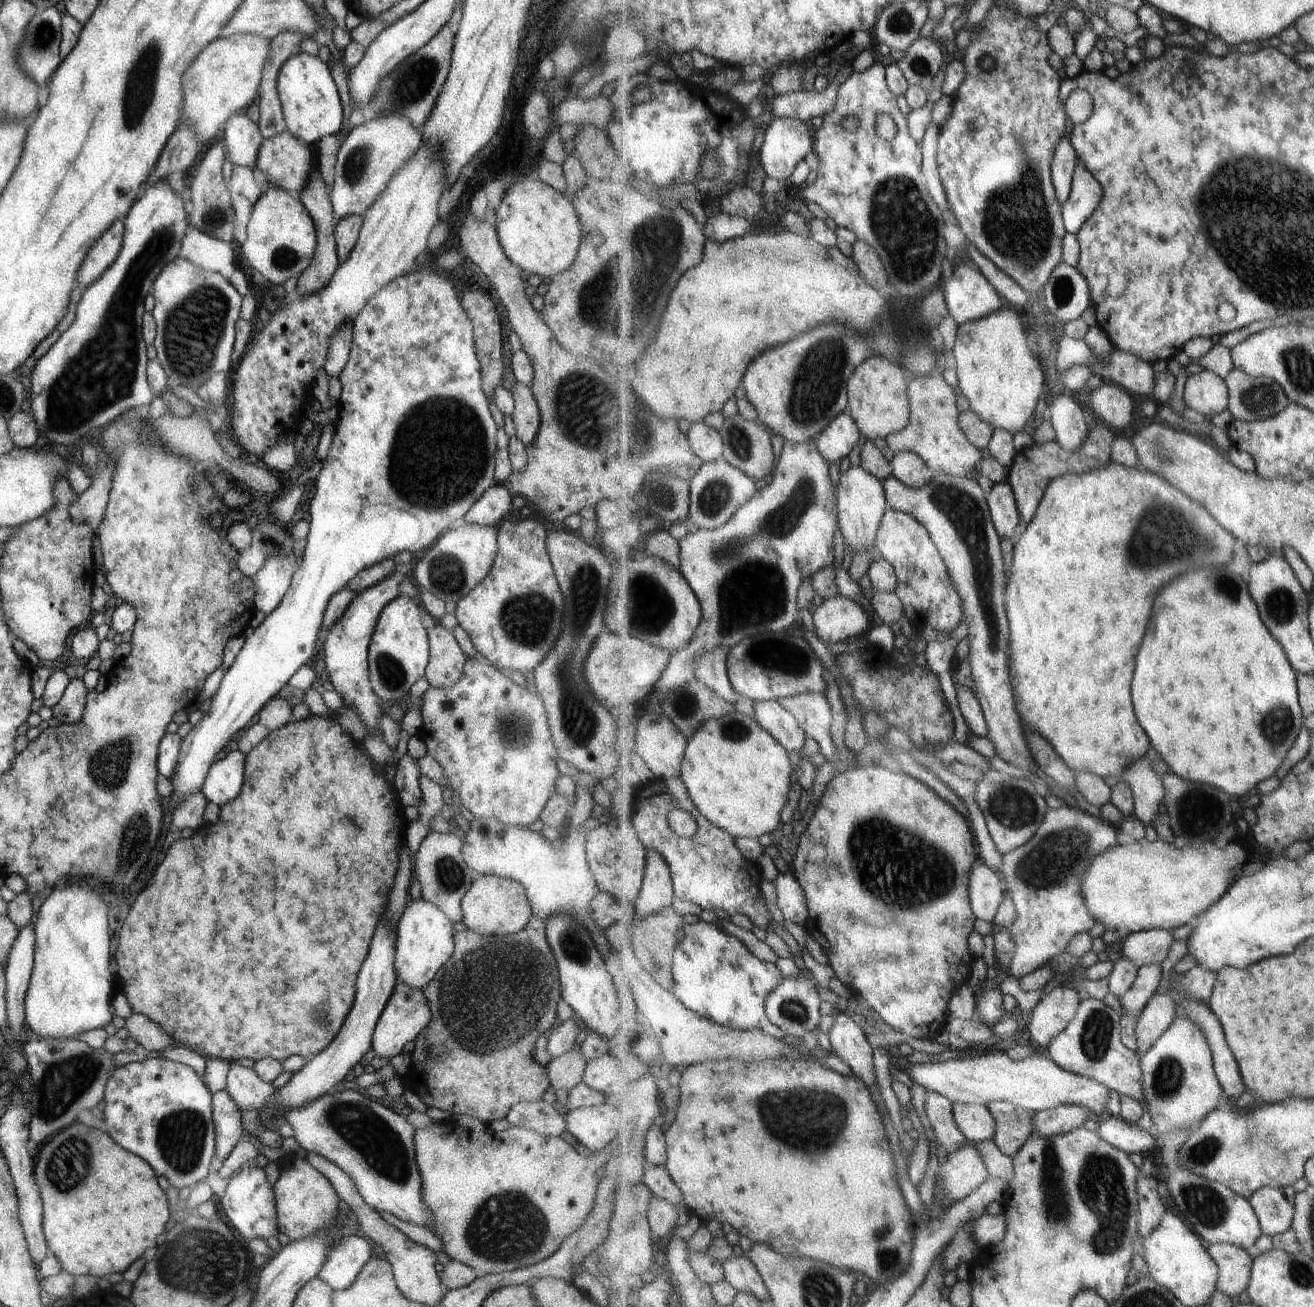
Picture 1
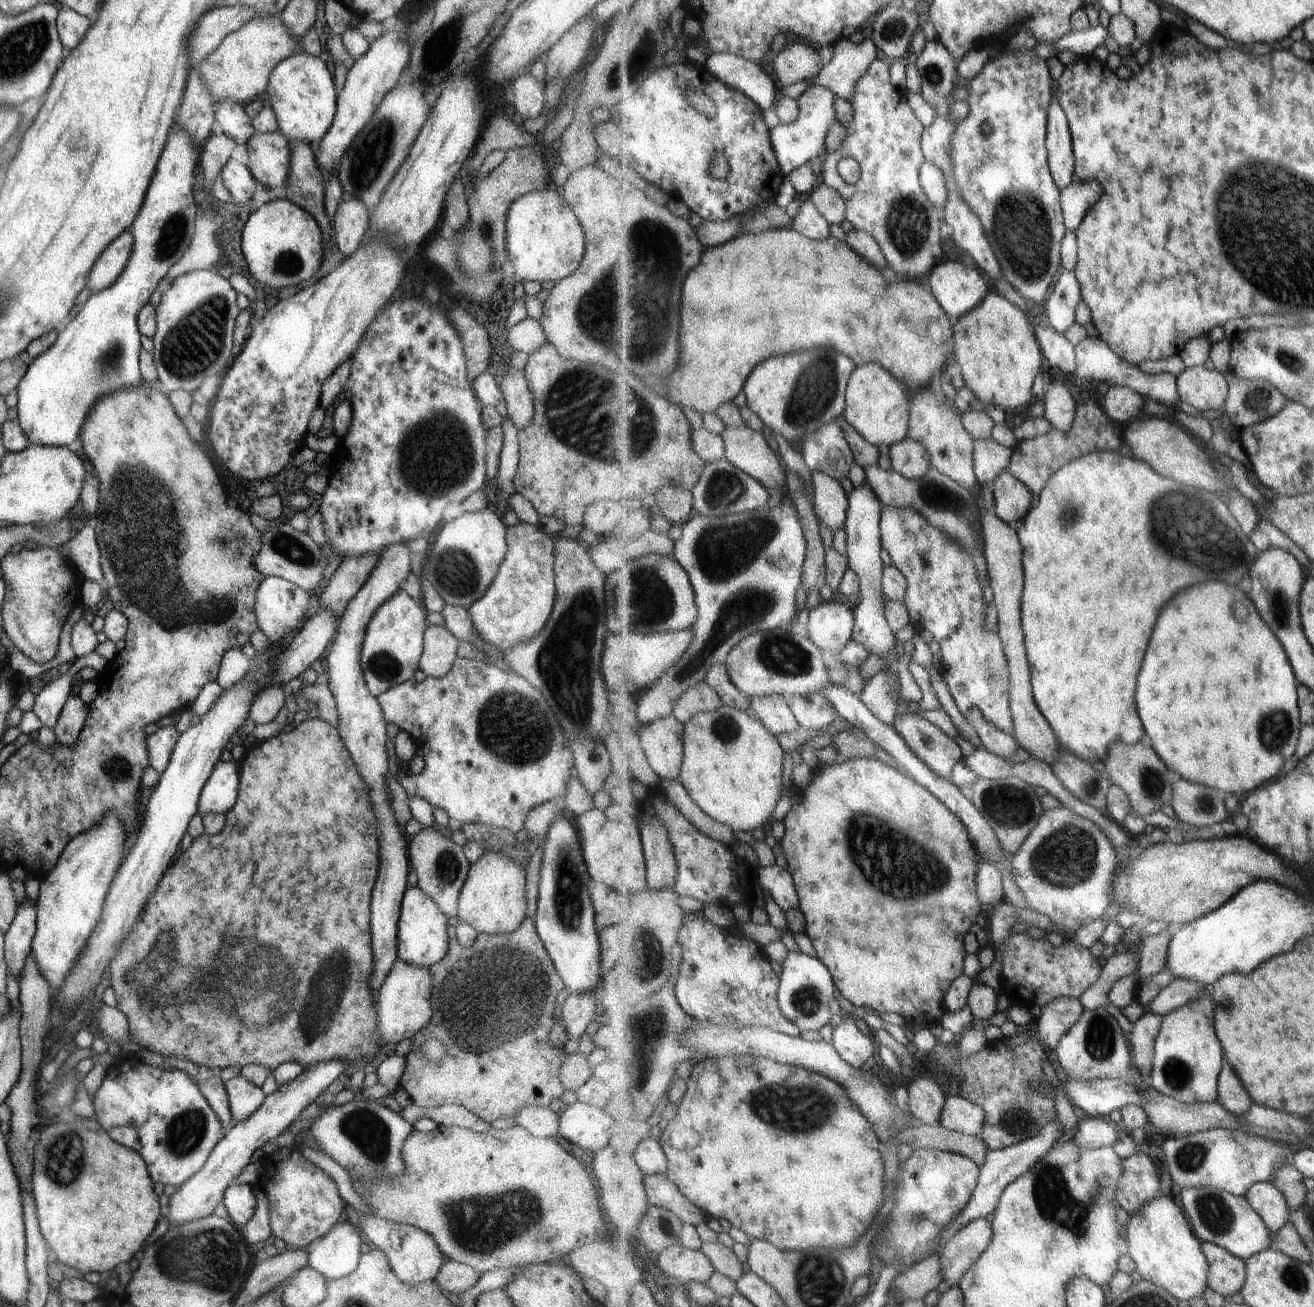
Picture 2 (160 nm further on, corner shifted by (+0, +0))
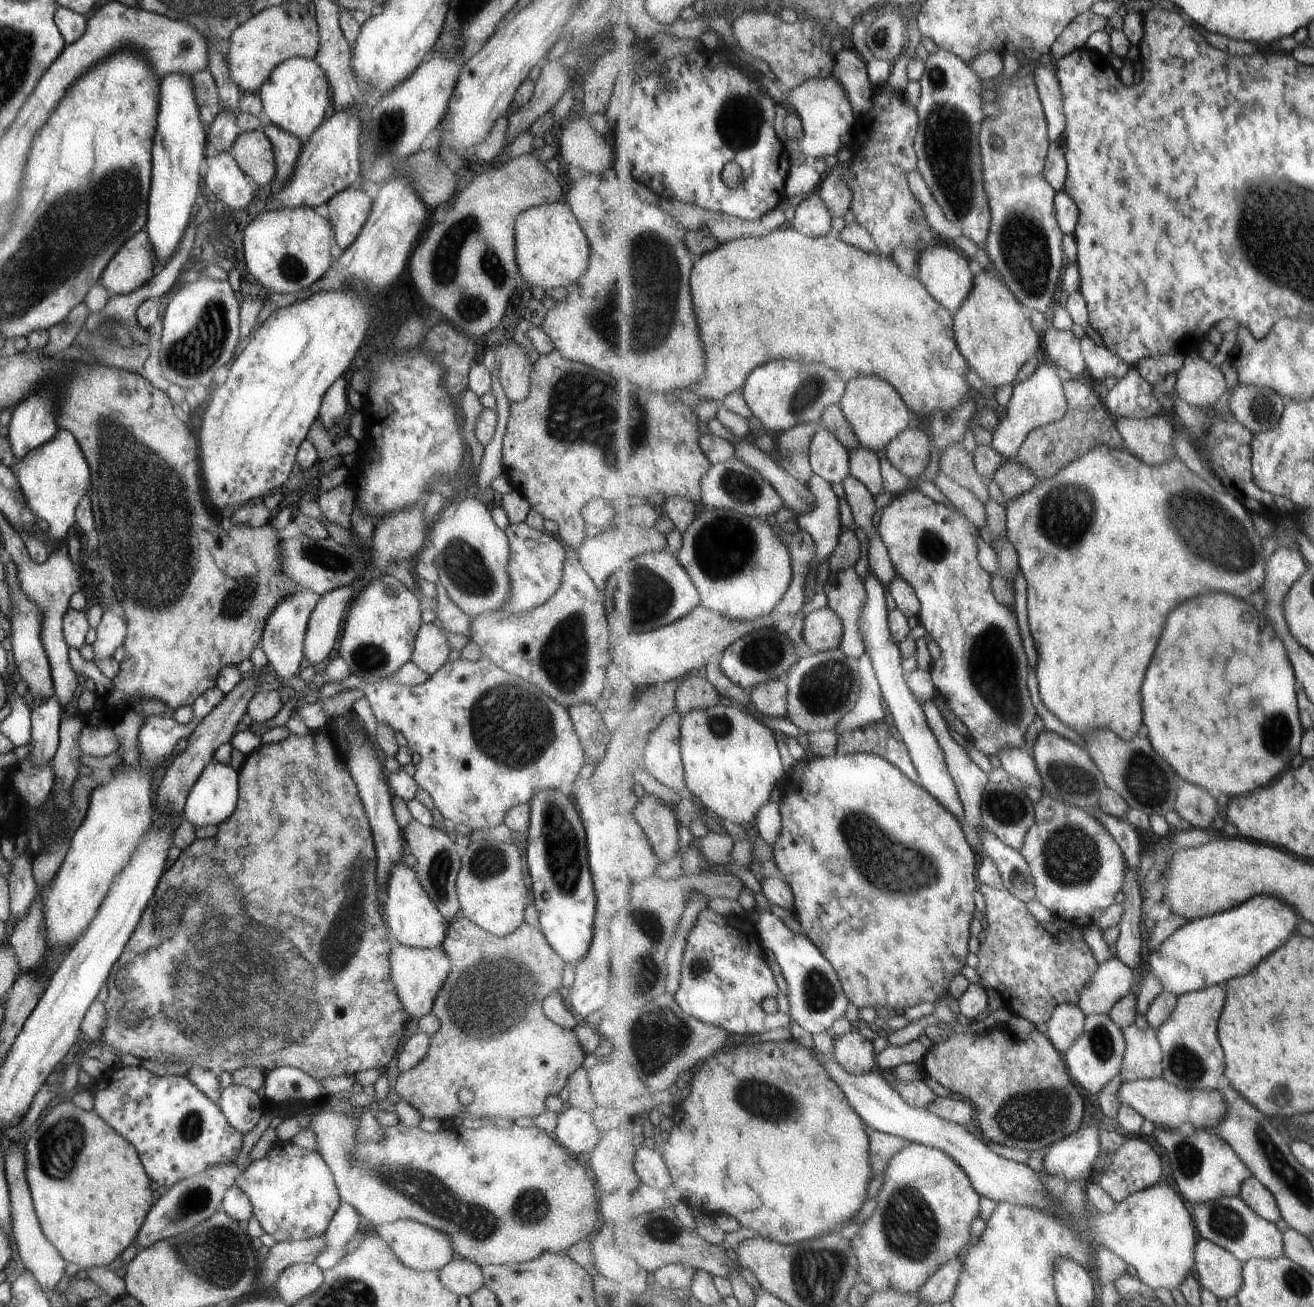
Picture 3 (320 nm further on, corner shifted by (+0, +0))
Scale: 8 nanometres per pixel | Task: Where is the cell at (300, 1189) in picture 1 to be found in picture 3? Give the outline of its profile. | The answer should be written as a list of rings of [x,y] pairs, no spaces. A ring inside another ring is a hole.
[[[289,1141],[274,1142],[263,1158],[251,1162],[243,1172],[238,1173],[235,1185],[249,1198],[252,1215],[257,1218],[263,1233],[272,1236],[276,1243],[322,1235],[341,1202],[333,1176],[319,1154]]]

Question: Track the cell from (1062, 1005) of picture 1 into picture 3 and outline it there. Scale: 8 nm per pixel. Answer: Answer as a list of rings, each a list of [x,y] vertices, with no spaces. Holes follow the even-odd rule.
[[[1059,1004],[1047,1022],[1045,1034],[1057,1051],[1066,1054],[1085,1031],[1085,1020],[1086,1015],[1081,1011],[1080,1006]]]

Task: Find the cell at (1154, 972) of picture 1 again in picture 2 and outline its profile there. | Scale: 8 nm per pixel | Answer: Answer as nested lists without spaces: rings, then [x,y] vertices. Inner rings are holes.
[[[1170,930],[1160,935],[1144,936],[1143,938],[1138,978],[1155,976],[1155,974],[1159,974],[1159,972],[1163,972],[1165,968],[1169,967]]]

